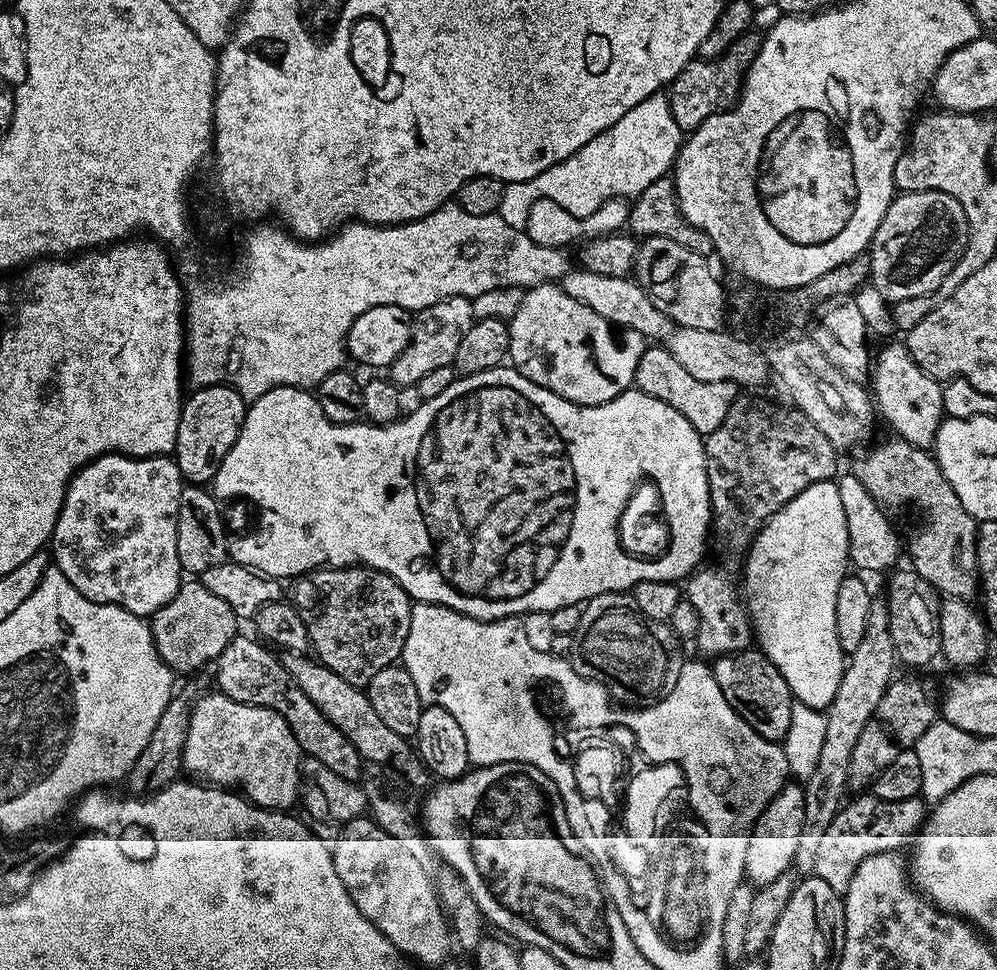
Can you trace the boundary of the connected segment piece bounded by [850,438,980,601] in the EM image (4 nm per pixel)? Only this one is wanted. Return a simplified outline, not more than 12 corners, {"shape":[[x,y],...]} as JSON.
{"shape":[[899,438],[853,462],[885,509],[924,524],[911,567],[944,596],[980,592],[978,521],[931,451]]}

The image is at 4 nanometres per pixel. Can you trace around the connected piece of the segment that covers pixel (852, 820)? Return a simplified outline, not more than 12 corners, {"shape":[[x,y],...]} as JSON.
{"shape":[[923,797],[847,801],[822,834],[814,874],[843,896],[866,858],[923,825]]}

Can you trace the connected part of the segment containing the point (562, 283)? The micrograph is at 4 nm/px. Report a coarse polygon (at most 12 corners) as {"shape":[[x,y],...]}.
{"shape":[[569,270],[558,287],[617,329],[664,338],[674,327],[645,285]]}

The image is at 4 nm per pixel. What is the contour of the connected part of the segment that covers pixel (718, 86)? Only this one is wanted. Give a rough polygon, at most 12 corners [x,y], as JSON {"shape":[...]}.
{"shape":[[748,31],[726,54],[694,58],[666,89],[690,134],[740,99],[760,49]]}

